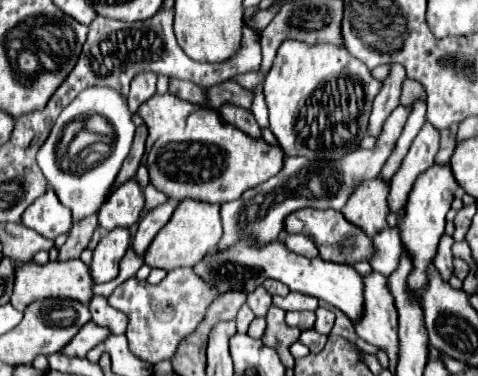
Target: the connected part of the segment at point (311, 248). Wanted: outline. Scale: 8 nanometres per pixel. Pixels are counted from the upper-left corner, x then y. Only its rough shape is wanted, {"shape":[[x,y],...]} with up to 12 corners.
{"shape":[[286,234],[288,250],[318,258],[316,244],[304,234]]}

